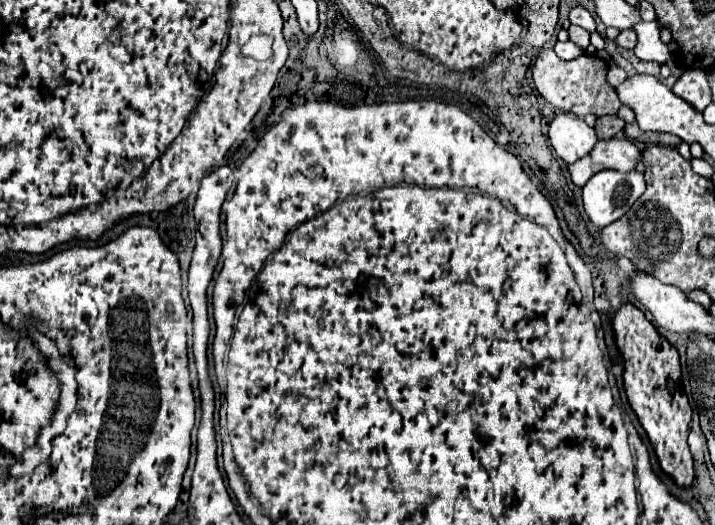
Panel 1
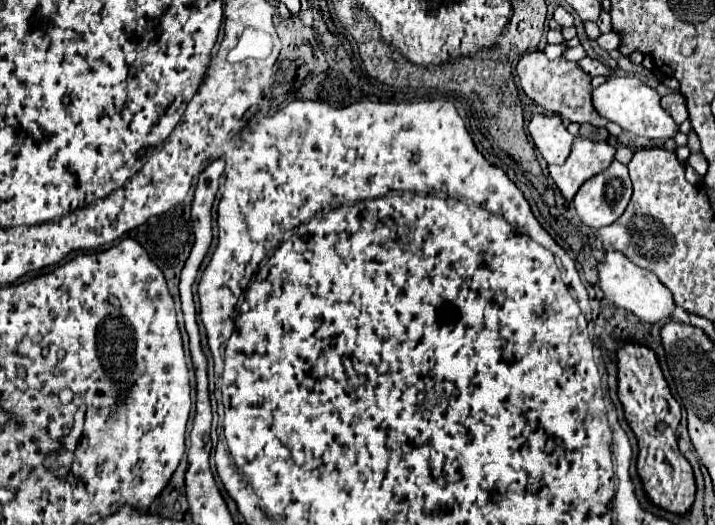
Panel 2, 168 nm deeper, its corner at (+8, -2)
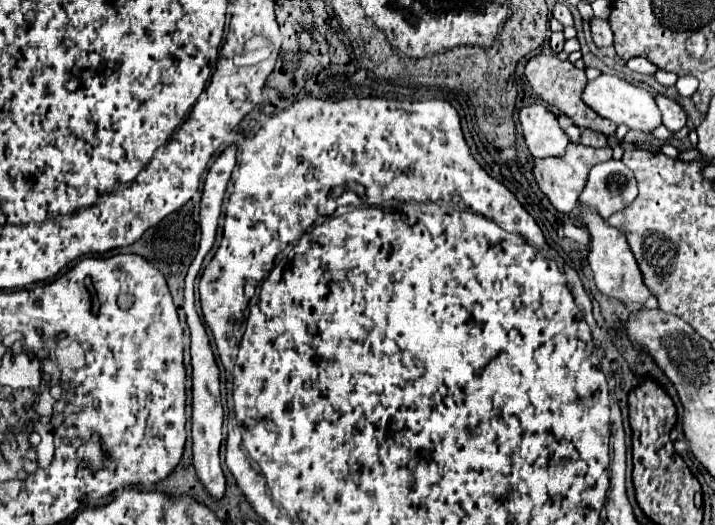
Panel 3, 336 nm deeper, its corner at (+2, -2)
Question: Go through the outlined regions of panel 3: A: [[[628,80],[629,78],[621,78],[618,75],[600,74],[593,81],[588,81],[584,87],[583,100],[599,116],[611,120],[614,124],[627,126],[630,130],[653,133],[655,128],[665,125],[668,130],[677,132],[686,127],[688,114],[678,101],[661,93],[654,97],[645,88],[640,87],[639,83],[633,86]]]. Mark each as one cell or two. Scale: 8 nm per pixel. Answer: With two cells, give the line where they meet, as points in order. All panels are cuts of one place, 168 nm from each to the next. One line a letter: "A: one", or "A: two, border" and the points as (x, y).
A: two, border (655, 97), (655, 104), (661, 114), (662, 124)

